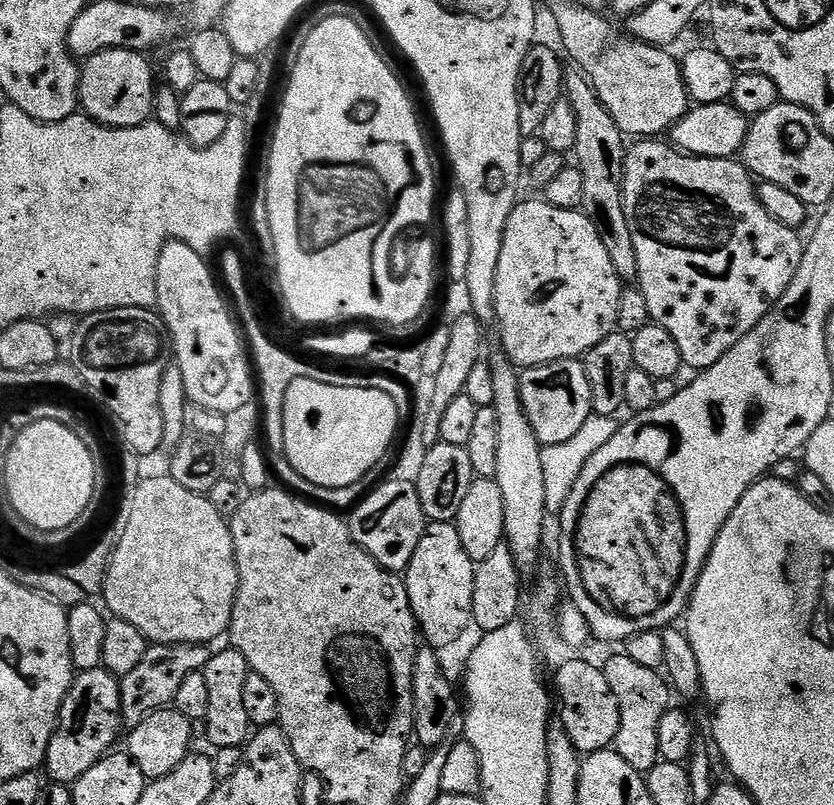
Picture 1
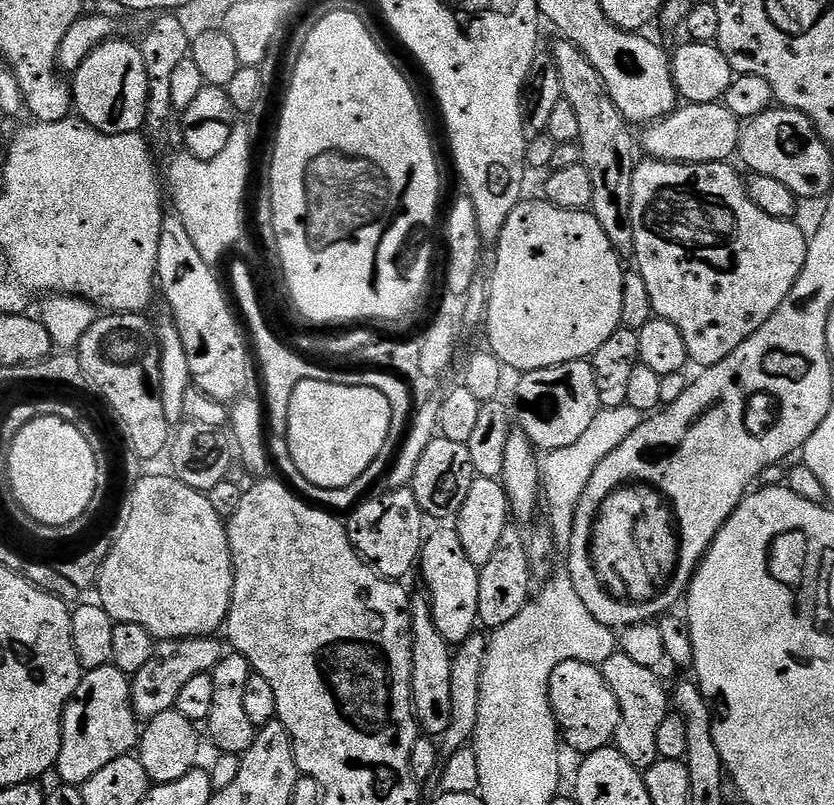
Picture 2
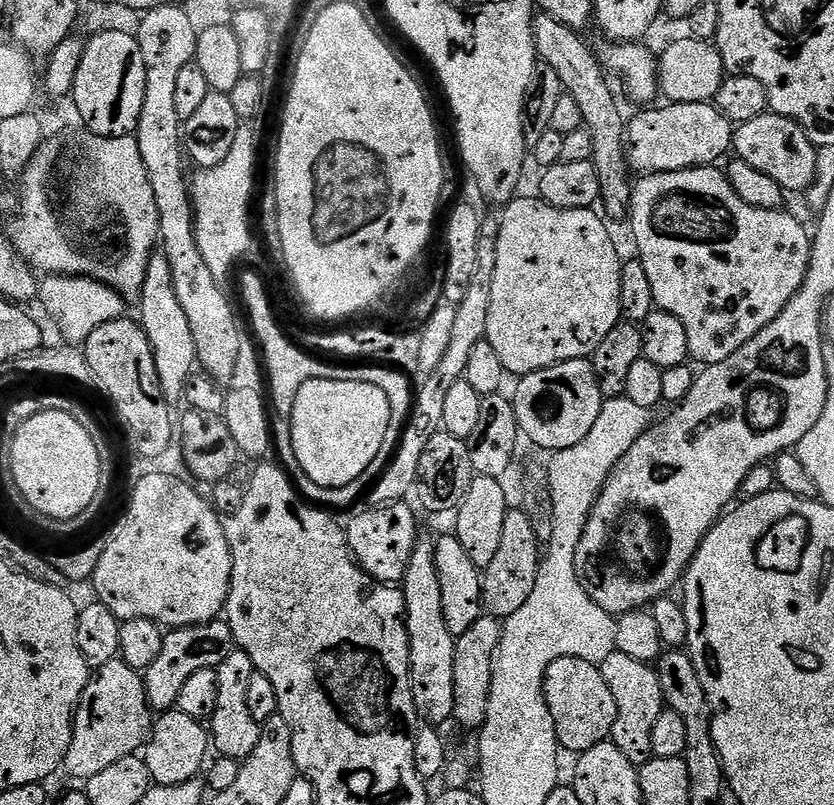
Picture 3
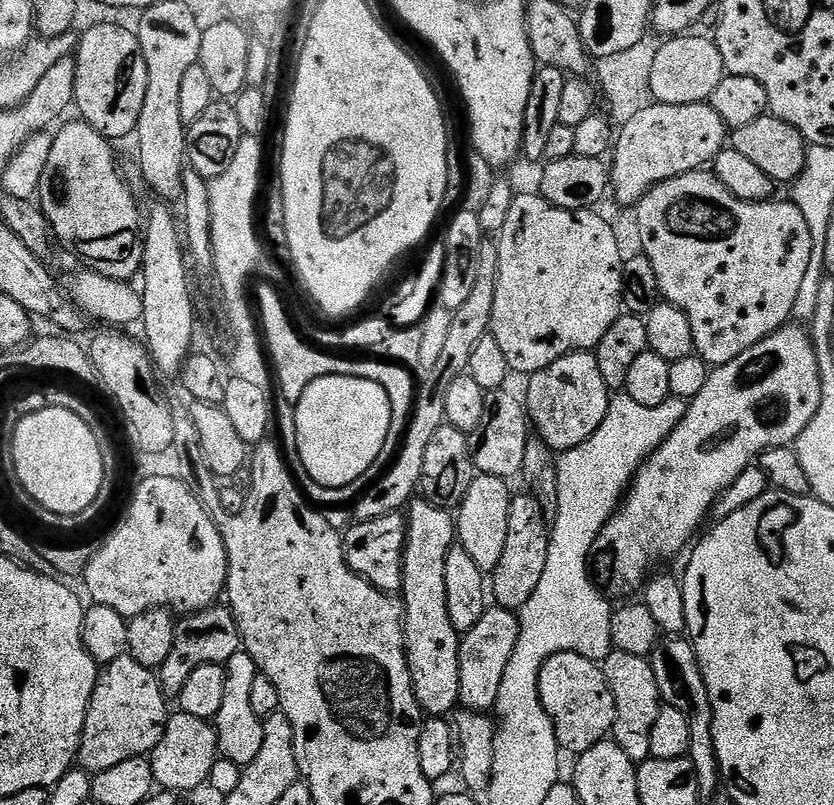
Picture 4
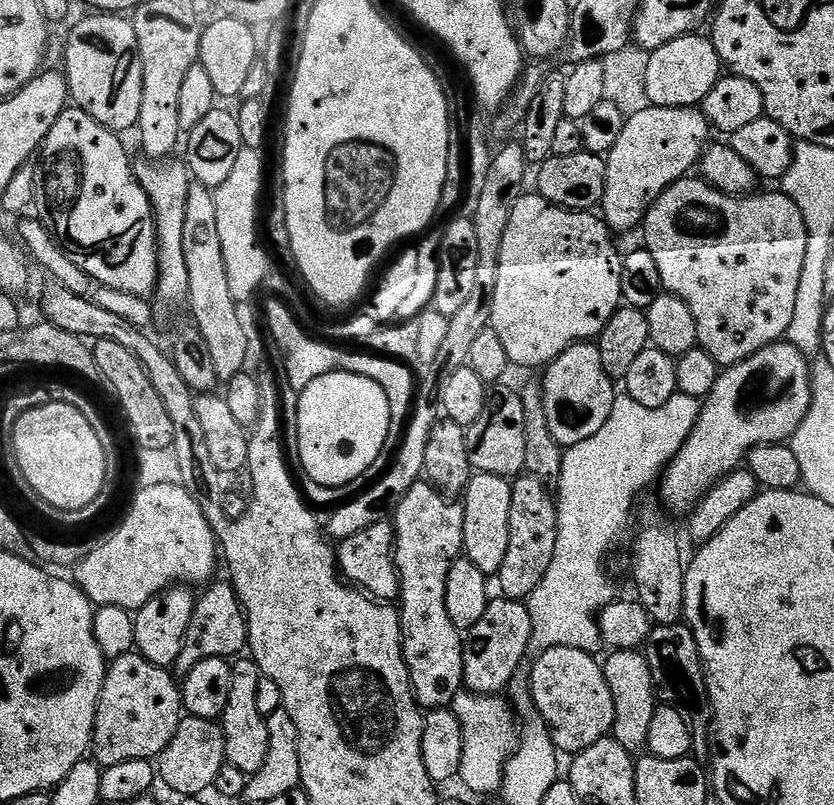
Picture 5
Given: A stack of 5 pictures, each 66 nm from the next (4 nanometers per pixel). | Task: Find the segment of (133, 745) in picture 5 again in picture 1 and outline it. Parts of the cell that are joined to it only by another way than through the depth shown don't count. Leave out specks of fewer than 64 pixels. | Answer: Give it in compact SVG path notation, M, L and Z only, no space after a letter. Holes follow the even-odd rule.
M103 666L79 673L73 679L70 690L60 707L60 720L56 723L56 733L52 735L50 750L44 759L44 768L48 772L48 780L53 784L73 785L90 766L98 763L103 756L109 755L117 747L116 739L120 736L122 721L120 719L120 681Z

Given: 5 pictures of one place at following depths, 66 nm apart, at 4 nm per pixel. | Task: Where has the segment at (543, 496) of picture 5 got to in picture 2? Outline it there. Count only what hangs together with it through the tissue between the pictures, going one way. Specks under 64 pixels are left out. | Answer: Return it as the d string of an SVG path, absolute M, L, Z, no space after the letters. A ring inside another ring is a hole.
M508 523L506 530L502 530L502 539L498 542L498 547L494 549L494 554L490 557L490 562L486 562L480 568L478 578L478 614L479 623L488 627L488 630L495 630L506 626L506 622L518 615L518 610L522 610L528 604L530 591L533 587L530 572L530 562L527 560L528 540L525 533L520 533L516 529L515 523Z

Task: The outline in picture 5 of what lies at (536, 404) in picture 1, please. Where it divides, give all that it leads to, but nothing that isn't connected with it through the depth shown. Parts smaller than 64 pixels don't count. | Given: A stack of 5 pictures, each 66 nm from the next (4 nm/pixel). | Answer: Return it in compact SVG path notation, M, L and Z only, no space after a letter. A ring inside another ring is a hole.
M581 342L570 346L555 362L543 369L542 375L546 420L550 433L562 449L586 442L586 438L598 434L598 430L606 426L606 418L610 418L614 410L618 388L612 377L606 374L606 366L602 366L599 343Z

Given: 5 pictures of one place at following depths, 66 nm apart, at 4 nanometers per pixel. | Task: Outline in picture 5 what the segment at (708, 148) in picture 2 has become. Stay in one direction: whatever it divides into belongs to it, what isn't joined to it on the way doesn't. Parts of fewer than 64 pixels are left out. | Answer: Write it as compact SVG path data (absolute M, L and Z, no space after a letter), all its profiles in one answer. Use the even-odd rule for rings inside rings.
M699 107L654 108L629 115L617 142L606 155L606 190L602 219L613 233L639 229L650 206L671 184L685 179L697 167L714 129Z

